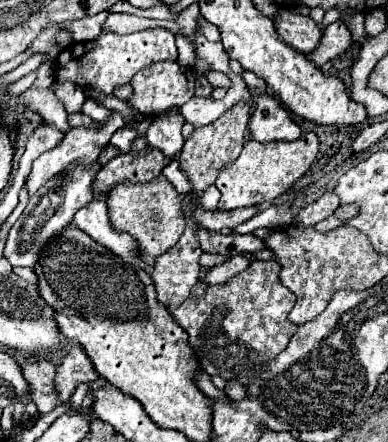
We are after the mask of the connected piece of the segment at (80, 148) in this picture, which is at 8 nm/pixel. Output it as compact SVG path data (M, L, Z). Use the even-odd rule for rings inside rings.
M113 112L111 118L109 118L107 122L103 122L103 128L101 128L101 130L89 130L89 128L83 128L83 126L81 126L81 128L73 128L71 132L67 132L65 138L63 138L63 142L61 142L57 148L53 148L53 150L41 154L41 156L33 162L33 168L31 168L31 172L29 172L29 176L27 176L27 182L25 182L25 188L27 188L27 192L29 192L29 198L31 198L43 184L47 184L51 178L61 176L71 164L79 164L79 166L83 166L83 168L89 168L89 166L97 164L99 152L103 150L105 144L109 144L111 134L113 134L117 128L121 128L121 126L123 126L121 114L119 114L119 112Z

